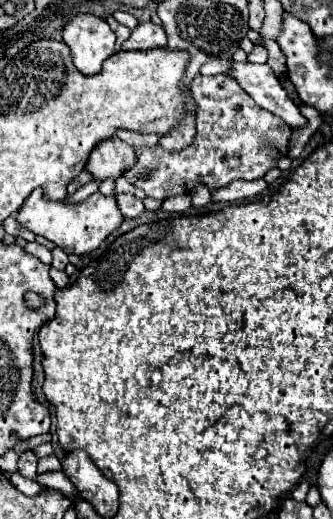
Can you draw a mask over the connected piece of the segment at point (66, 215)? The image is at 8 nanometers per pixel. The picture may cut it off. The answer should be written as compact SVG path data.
M36 188L28 200L24 202L24 206L20 208L16 220L26 226L28 230L32 230L38 236L44 236L48 240L52 240L58 248L62 248L66 254L90 254L94 252L124 220L124 216L120 214L120 208L116 204L114 196L102 196L102 194L92 194L90 198L86 198L80 204L62 204L62 202L50 202L42 198L42 190Z

